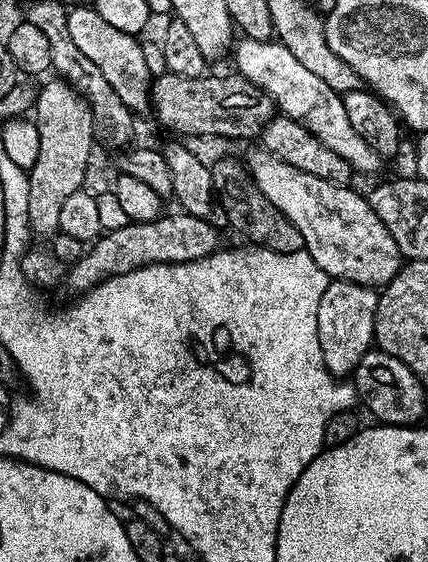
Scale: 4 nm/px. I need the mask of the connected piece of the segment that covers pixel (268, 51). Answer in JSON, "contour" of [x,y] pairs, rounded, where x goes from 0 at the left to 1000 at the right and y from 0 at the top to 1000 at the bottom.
{"contour":[[[572,66],[542,85],[540,107],[549,117],[551,132],[565,133],[577,144],[586,144],[605,158],[626,165],[643,185],[645,196],[668,212],[685,212],[708,230],[717,230],[773,272],[792,272],[801,286],[825,295],[827,306],[853,311],[871,311],[888,301],[895,279],[829,237],[820,215],[811,215],[804,174],[764,151],[764,144],[736,137],[736,130],[722,128],[713,117],[692,105],[689,94],[671,87],[652,73],[596,73]]]}

